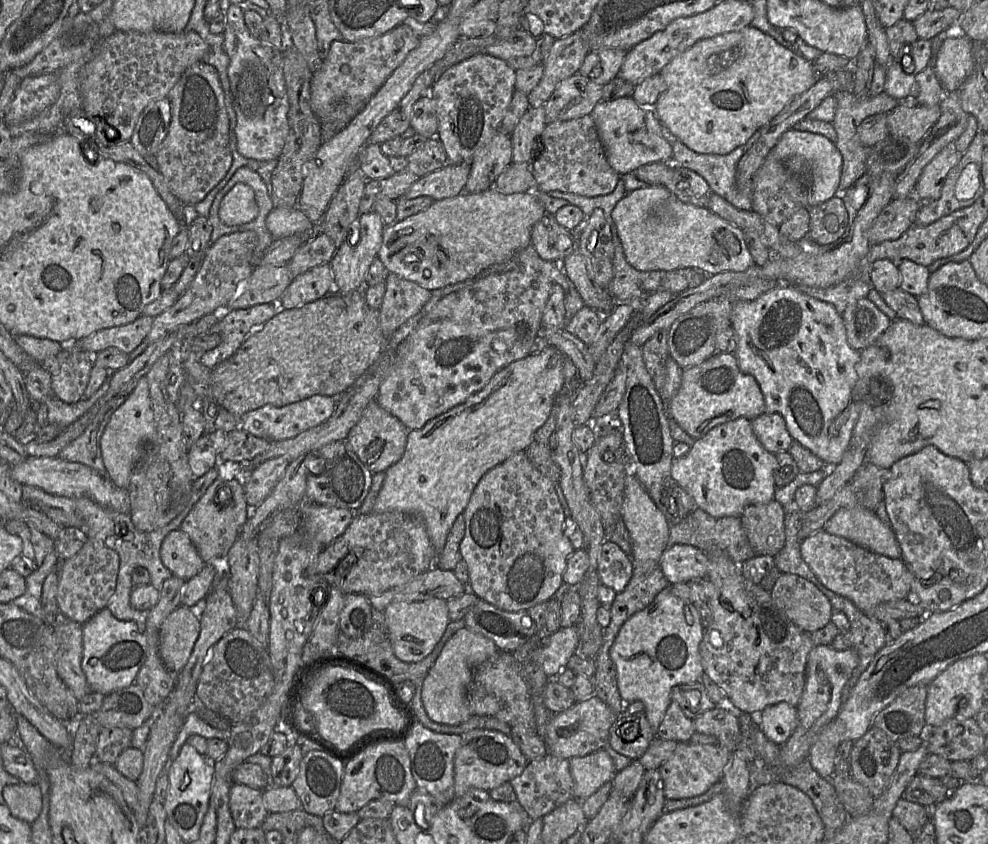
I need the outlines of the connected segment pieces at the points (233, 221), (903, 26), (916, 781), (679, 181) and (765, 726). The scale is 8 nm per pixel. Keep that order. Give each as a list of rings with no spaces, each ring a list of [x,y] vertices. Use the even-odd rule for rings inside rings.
[[[236,184],[222,199],[219,218],[228,226],[238,226],[253,221],[258,215],[258,205],[253,189],[246,184]]]
[[[902,18],[893,26],[885,29],[891,54],[904,69],[913,63],[912,45],[919,38],[912,24],[912,22]]]
[[[917,774],[908,783],[902,798],[922,806],[932,807],[932,805],[947,799],[948,795],[954,792],[960,785],[949,789],[941,783],[940,779]]]
[[[674,167],[674,177],[665,187],[681,201],[707,208],[713,192],[702,176],[684,167]]]
[[[787,702],[765,707],[757,716],[757,725],[766,738],[778,745],[783,745],[798,724],[796,706]]]

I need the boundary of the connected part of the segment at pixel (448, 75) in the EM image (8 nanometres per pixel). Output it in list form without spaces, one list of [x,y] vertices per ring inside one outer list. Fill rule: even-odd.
[[[475,54],[445,70],[429,94],[435,102],[438,132],[448,163],[471,162],[475,153],[500,130],[500,124],[515,90],[515,70],[500,58]]]

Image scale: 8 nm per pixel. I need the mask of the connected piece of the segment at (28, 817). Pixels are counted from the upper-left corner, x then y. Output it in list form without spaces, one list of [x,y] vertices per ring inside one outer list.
[[[22,782],[6,785],[3,797],[11,814],[29,824],[33,823],[42,810],[42,794],[38,784]]]

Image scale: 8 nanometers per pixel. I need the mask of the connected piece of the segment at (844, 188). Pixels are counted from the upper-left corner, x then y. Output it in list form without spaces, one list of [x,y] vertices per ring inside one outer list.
[[[838,91],[834,97],[837,100],[837,108],[834,120],[831,124],[834,126],[837,134],[836,147],[840,151],[843,159],[838,186],[843,195],[841,198],[844,199],[847,195],[847,191],[851,189],[854,186],[854,183],[867,172],[866,160],[870,155],[870,149],[872,148],[863,146],[860,143],[857,135],[857,128],[868,117],[877,114],[886,114],[891,111],[900,103],[900,101],[887,94],[885,91],[876,96],[869,96],[868,94],[865,97],[856,97],[850,92]]]

